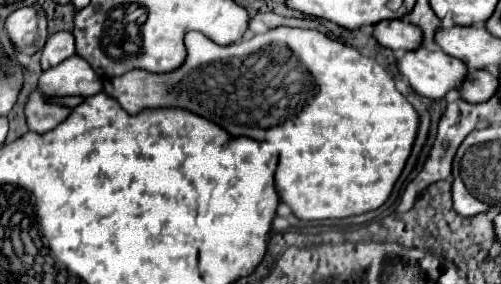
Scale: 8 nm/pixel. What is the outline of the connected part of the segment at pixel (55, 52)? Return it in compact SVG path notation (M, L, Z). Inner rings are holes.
M57 32L53 36L49 36L45 48L43 48L43 56L41 56L41 66L43 70L49 70L57 64L61 64L63 60L71 58L75 54L75 38L71 32Z

